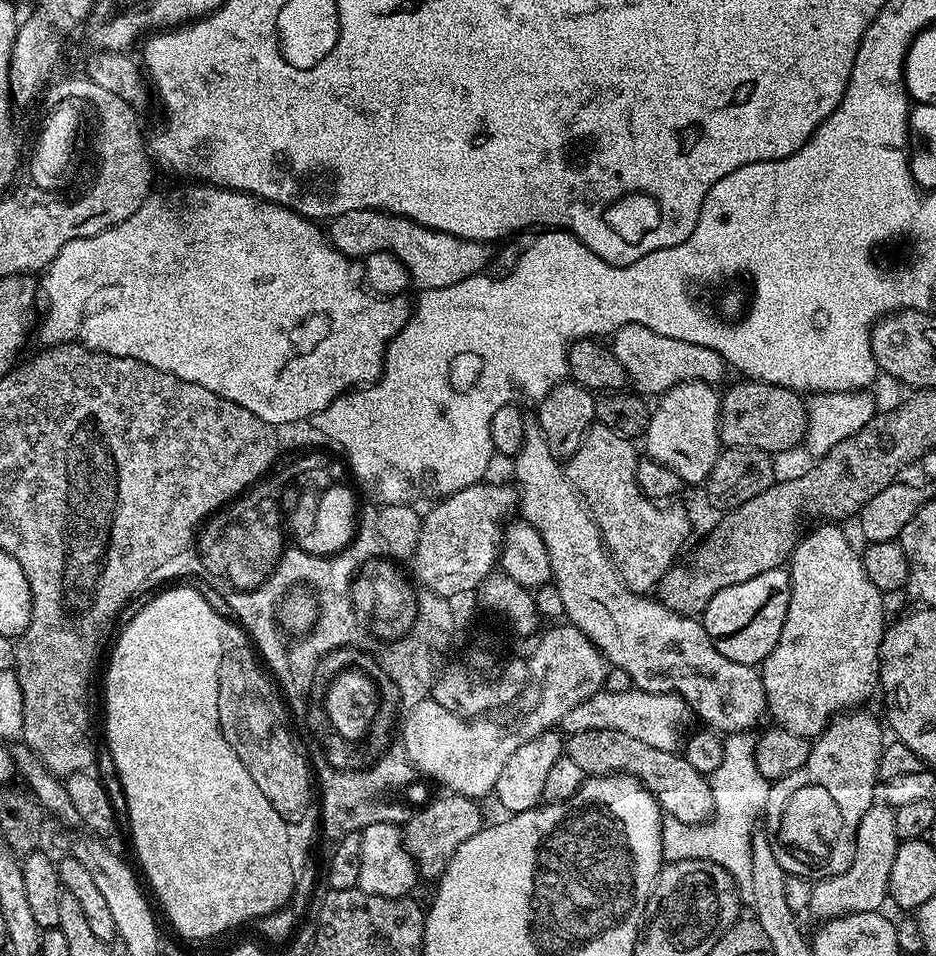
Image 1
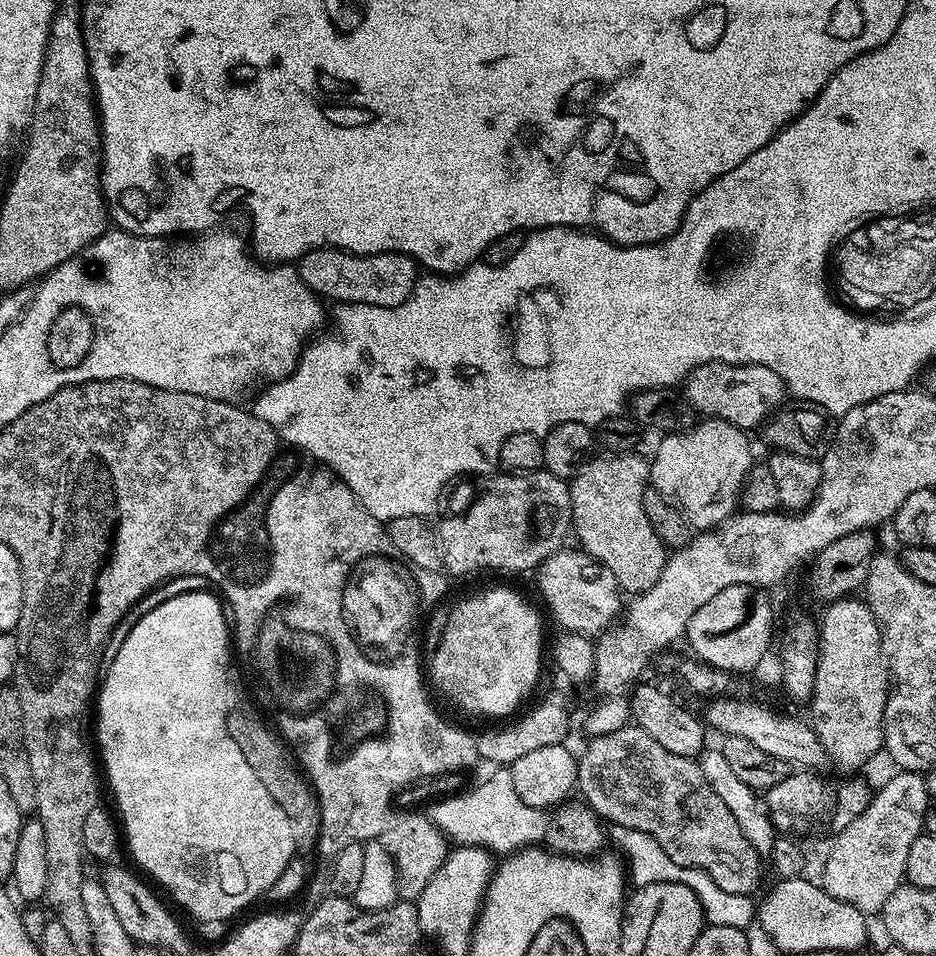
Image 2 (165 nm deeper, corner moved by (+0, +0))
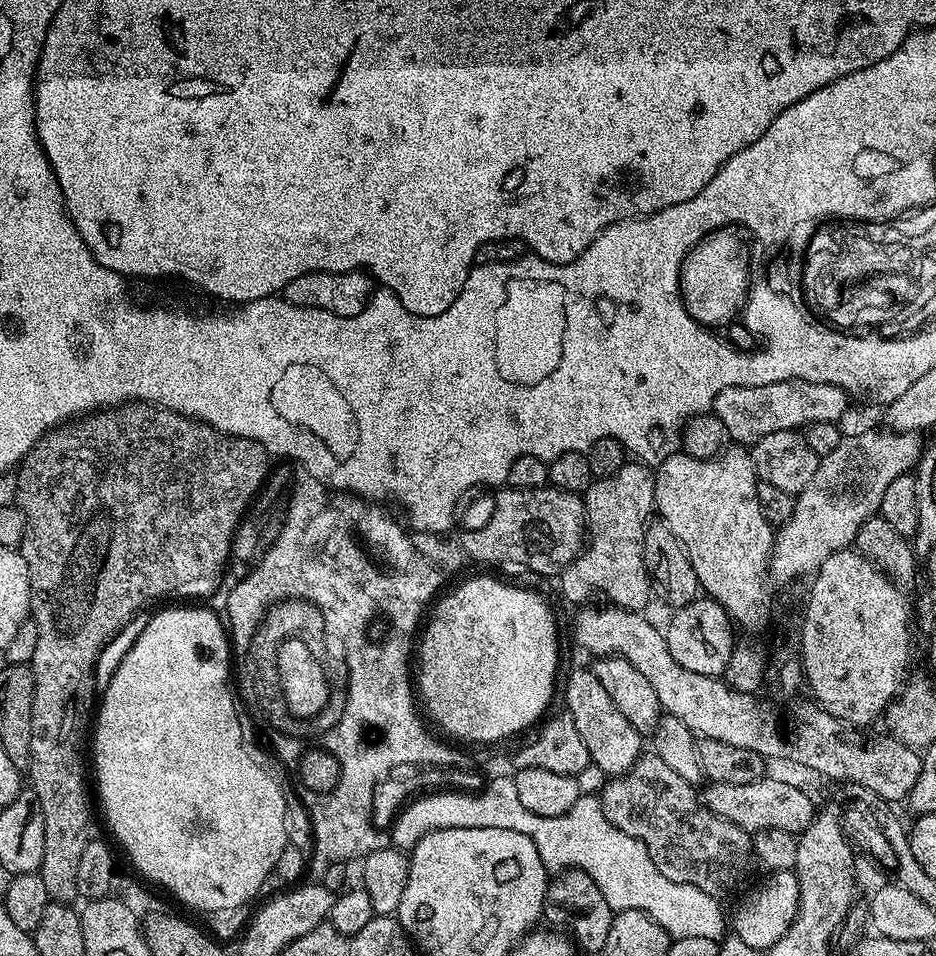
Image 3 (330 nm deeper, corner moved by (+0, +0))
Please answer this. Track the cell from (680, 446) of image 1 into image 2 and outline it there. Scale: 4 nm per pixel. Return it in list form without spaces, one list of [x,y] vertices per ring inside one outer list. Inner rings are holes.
[[[711,418],[701,419],[699,422],[692,425],[691,428],[685,430],[685,432],[674,432],[663,437],[664,440],[656,448],[656,457],[651,457],[650,460],[650,484],[651,487],[658,489],[663,496],[671,503],[675,504],[679,508],[682,515],[688,519],[688,523],[692,525],[696,530],[711,530],[713,528],[719,528],[725,520],[732,519],[734,513],[737,511],[740,502],[740,491],[744,489],[744,480],[748,476],[748,472],[752,469],[754,463],[754,457],[752,457],[752,444],[748,441],[749,433],[745,429],[734,426],[730,422],[725,420],[714,420]]]

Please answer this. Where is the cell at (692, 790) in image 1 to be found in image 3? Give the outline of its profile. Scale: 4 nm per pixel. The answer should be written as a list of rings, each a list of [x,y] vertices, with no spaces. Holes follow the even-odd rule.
[[[648,752],[636,760],[627,775],[611,777],[598,799],[605,818],[618,830],[642,841],[654,866],[670,882],[697,886],[718,898],[753,872],[756,852],[751,833],[710,811],[694,788],[656,753]]]

